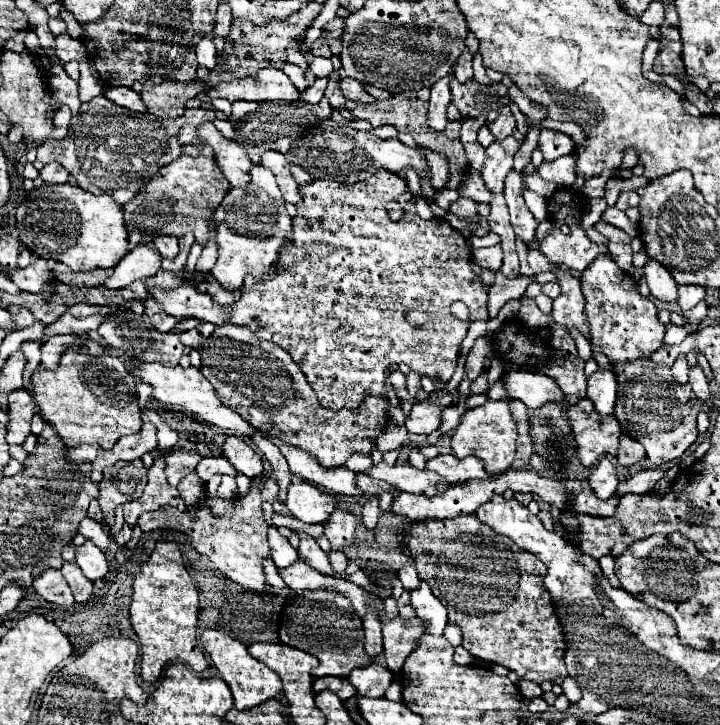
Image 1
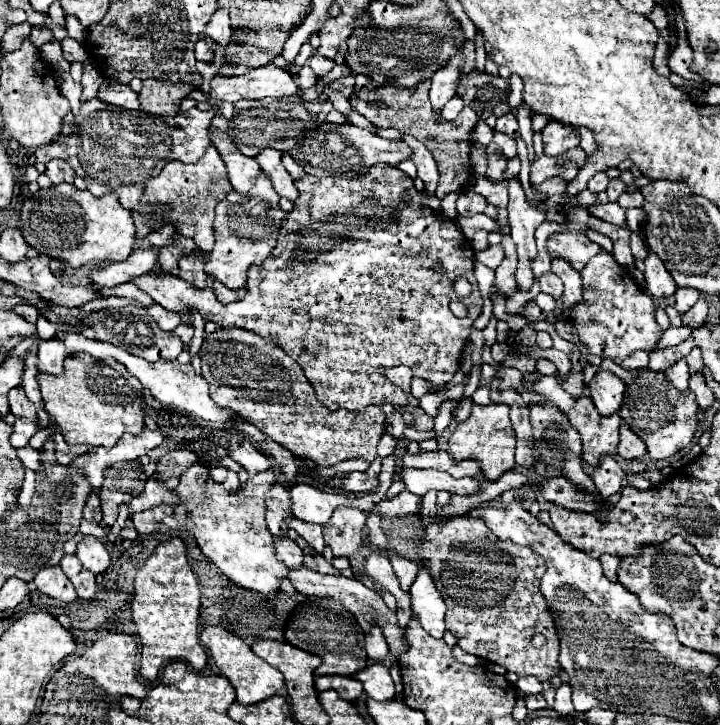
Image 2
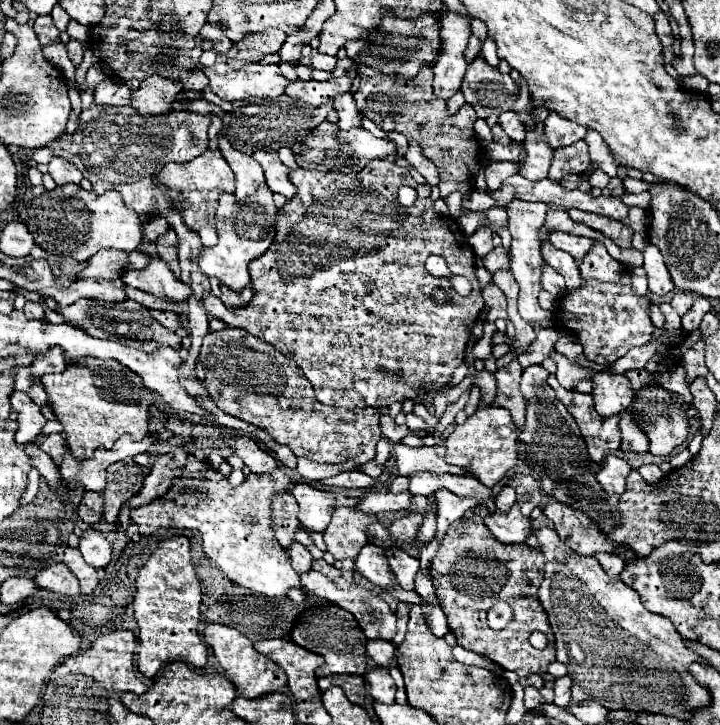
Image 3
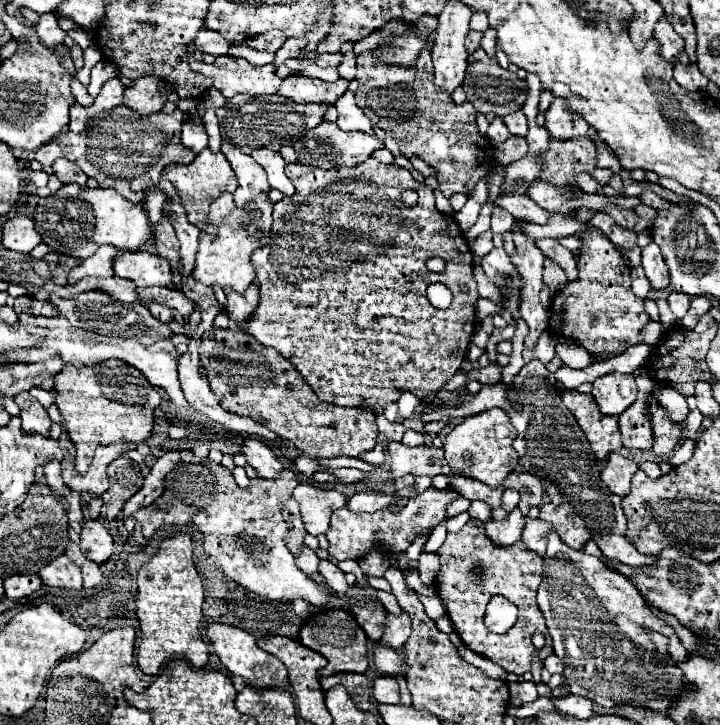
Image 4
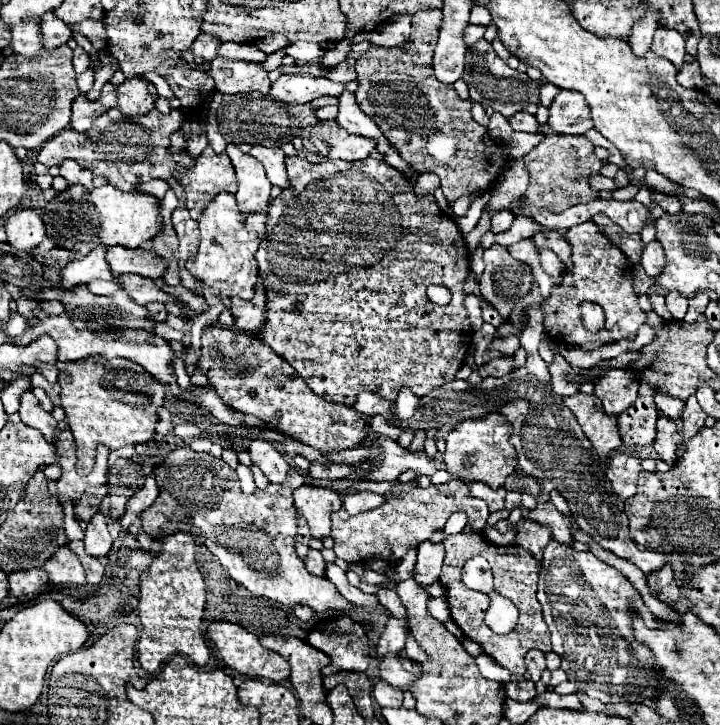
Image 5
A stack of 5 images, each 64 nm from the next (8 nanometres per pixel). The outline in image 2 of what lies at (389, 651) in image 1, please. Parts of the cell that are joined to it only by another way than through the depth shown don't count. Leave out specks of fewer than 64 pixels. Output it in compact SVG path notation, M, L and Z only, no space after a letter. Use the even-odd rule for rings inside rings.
M306 566L302 568L290 568L288 570L288 580L292 582L292 586L300 592L300 594L306 594L306 596L328 596L328 598L334 598L334 600L340 600L344 604L344 608L348 608L358 624L362 626L362 618L372 618L380 628L382 628L382 634L386 638L386 644L388 644L388 650L390 650L390 662L392 666L398 664L398 658L400 654L404 654L404 650L408 648L408 640L406 640L406 628L400 628L398 626L398 620L396 620L396 614L388 610L388 606L384 604L382 596L378 592L372 592L368 590L364 584L360 584L358 580L354 578L346 578L342 574L338 576L324 576L320 572L314 572Z

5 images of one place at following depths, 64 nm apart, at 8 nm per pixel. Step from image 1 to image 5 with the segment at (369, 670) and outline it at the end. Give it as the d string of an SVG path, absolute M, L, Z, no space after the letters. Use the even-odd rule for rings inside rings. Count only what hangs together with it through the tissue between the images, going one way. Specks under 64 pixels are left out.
M380 680L380 682L374 686L374 698L376 698L376 702L378 702L380 706L392 706L392 708L402 706L402 690L390 686L390 684L384 682L384 680Z

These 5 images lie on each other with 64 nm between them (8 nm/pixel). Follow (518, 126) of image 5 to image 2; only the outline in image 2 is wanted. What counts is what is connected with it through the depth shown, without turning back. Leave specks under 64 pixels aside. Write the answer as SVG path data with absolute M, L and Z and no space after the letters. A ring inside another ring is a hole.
M510 112L510 114L504 114L496 120L496 126L494 126L496 132L502 132L502 134L510 134L510 136L516 136L518 134L518 120L516 116Z

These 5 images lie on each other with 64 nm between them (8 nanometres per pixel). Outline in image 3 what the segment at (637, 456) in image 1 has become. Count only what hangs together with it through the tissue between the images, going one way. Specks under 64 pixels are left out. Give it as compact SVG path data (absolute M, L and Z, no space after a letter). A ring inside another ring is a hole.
M624 412L620 416L620 432L622 432L622 444L620 444L622 452L638 452L638 454L648 452L648 438L638 428L632 414Z

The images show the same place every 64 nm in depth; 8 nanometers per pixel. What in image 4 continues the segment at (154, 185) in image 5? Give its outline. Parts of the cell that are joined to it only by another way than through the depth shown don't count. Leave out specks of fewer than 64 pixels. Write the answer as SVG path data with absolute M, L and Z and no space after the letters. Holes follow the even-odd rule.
M152 190L146 198L146 210L148 210L148 220L150 220L150 228L154 228L156 224L160 224L162 220L162 206L164 206L164 194L160 190Z

